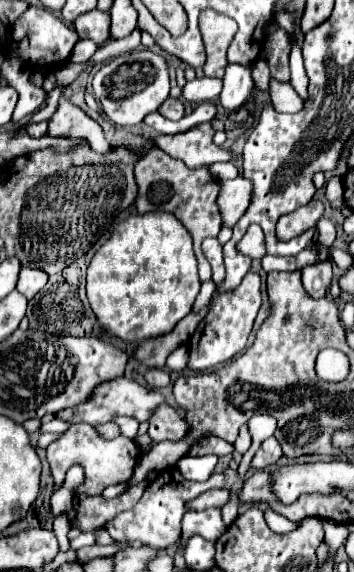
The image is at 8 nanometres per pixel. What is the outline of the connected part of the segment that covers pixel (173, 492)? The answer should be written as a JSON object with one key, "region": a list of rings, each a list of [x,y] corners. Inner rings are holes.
{"region":[[[160,472],[144,490],[140,502],[126,512],[116,514],[112,520],[104,524],[104,530],[114,538],[114,540],[138,540],[142,544],[148,544],[150,548],[156,550],[166,550],[174,546],[180,540],[180,520],[184,514],[184,500],[196,498],[198,494],[210,490],[210,488],[224,488],[226,478],[224,474],[214,472],[206,482],[194,482],[194,480],[184,480],[184,478],[174,478],[170,472]]]}

